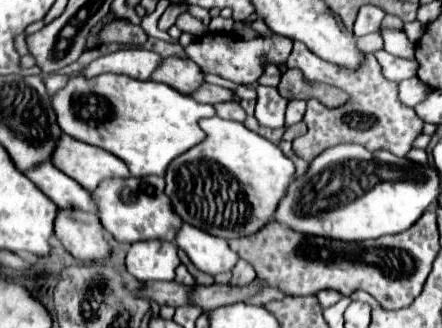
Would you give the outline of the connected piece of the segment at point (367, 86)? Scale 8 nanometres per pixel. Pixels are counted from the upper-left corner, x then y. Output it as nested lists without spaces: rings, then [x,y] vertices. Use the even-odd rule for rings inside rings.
[[[301,42],[293,44],[293,52],[287,60],[287,68],[299,68],[307,80],[319,80],[331,86],[337,86],[345,90],[351,96],[351,102],[343,108],[329,110],[319,100],[307,102],[307,112],[303,122],[307,124],[309,132],[305,136],[299,136],[293,140],[293,152],[301,156],[303,160],[311,162],[317,158],[323,150],[327,150],[331,144],[363,144],[369,150],[391,150],[397,156],[405,156],[411,150],[413,140],[419,136],[423,128],[423,120],[415,114],[413,108],[405,106],[397,98],[397,84],[389,82],[381,74],[381,66],[377,64],[373,54],[367,54],[367,62],[363,62],[363,68],[359,70],[345,70],[343,66],[335,66],[319,56],[315,56],[307,46]]]

